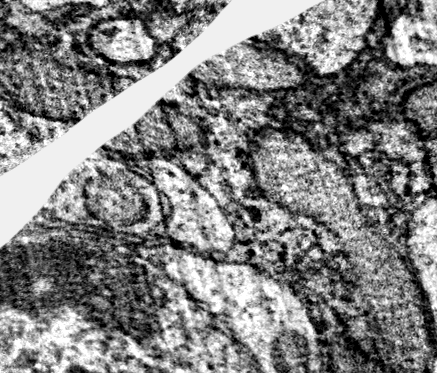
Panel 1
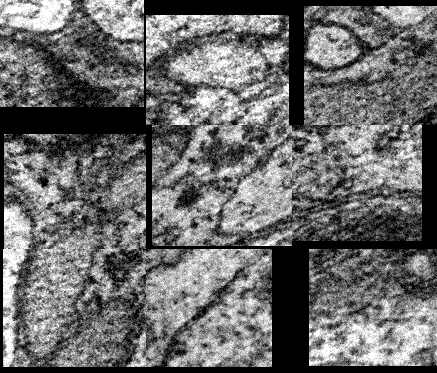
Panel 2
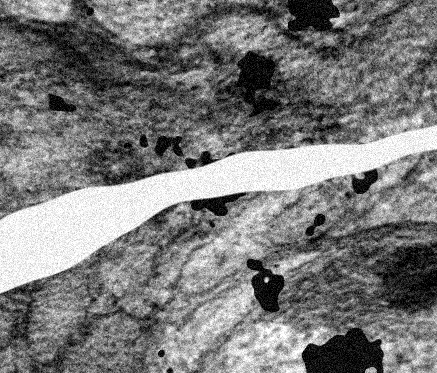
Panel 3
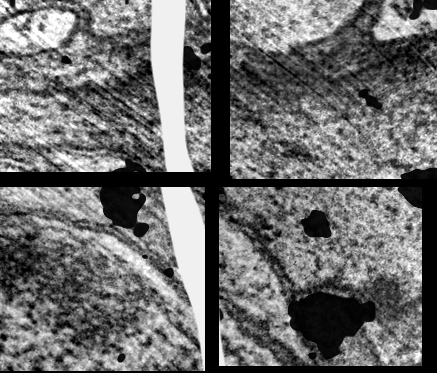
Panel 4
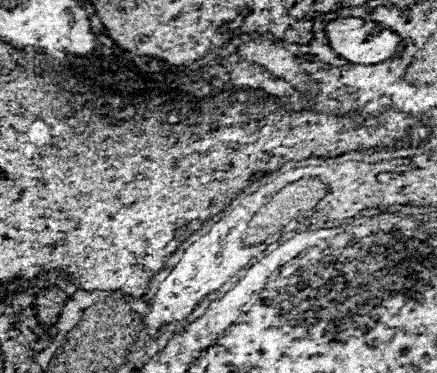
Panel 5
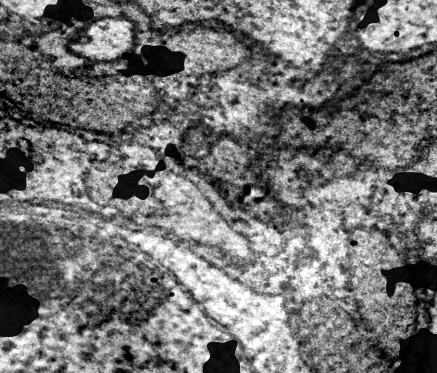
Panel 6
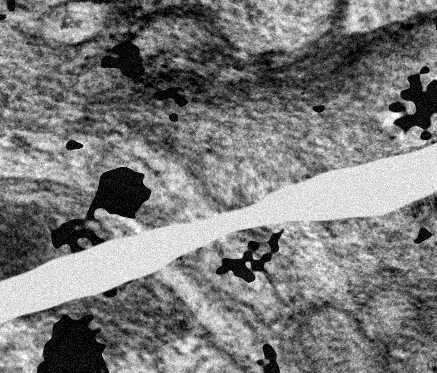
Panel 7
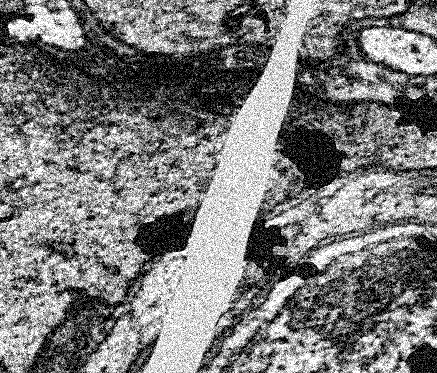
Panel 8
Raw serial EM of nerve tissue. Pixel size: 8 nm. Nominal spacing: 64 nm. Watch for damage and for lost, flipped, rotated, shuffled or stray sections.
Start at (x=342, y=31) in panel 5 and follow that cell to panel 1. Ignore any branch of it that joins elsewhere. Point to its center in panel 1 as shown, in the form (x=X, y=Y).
(x=124, y=41)

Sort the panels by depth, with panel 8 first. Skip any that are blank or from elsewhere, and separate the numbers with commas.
8, 4, 5, 7, 3, 6, 2, 1

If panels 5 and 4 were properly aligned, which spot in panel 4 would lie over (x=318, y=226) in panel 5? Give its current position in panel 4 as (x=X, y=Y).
(x=94, y=226)

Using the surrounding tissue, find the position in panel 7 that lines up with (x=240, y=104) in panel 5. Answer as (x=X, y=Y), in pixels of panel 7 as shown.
(x=186, y=81)

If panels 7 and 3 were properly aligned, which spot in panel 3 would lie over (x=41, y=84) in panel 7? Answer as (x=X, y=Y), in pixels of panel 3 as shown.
(x=379, y=77)

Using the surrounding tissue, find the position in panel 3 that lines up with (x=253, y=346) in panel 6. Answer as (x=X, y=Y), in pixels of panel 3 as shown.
(x=188, y=361)

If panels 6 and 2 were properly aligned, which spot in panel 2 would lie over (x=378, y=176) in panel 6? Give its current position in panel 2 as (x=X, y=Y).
(x=62, y=185)

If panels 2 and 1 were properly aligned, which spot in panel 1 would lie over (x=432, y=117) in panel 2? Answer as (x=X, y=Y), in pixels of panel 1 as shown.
(x=10, y=104)

